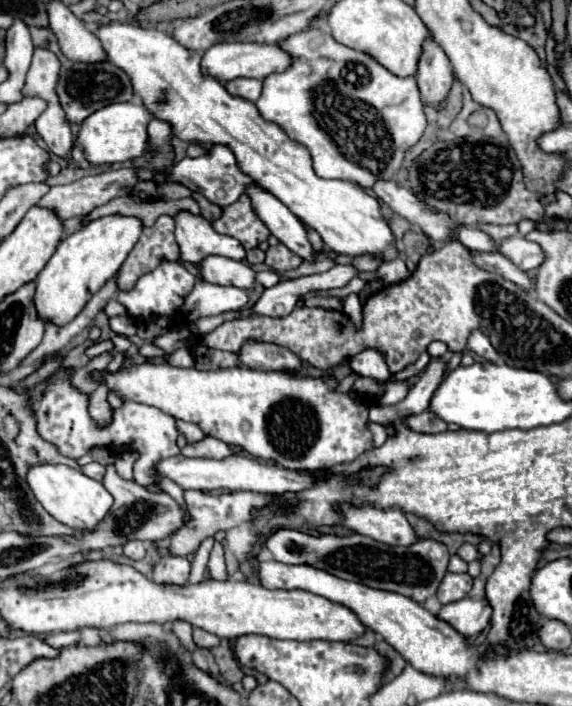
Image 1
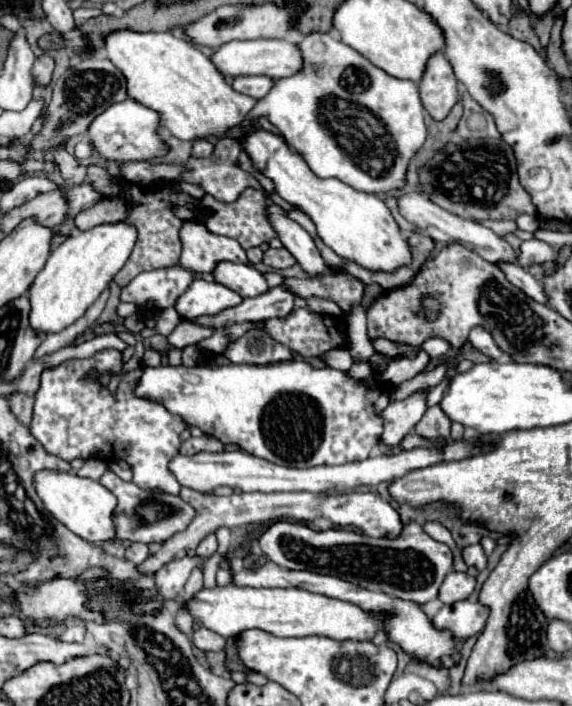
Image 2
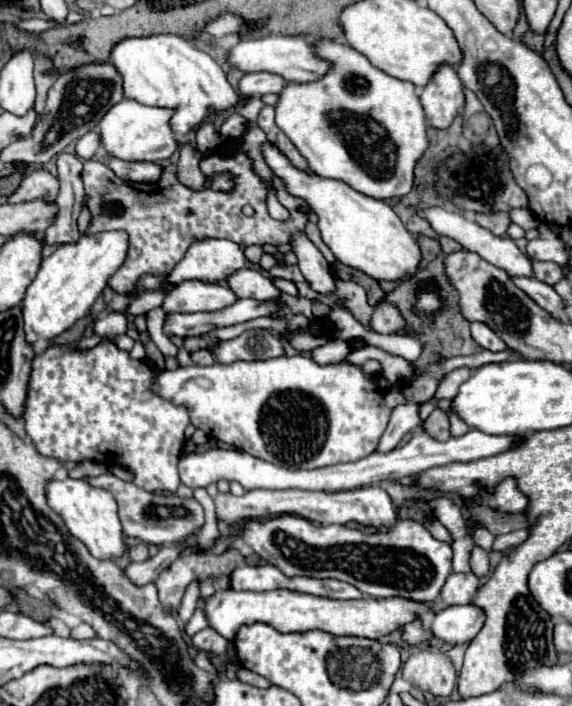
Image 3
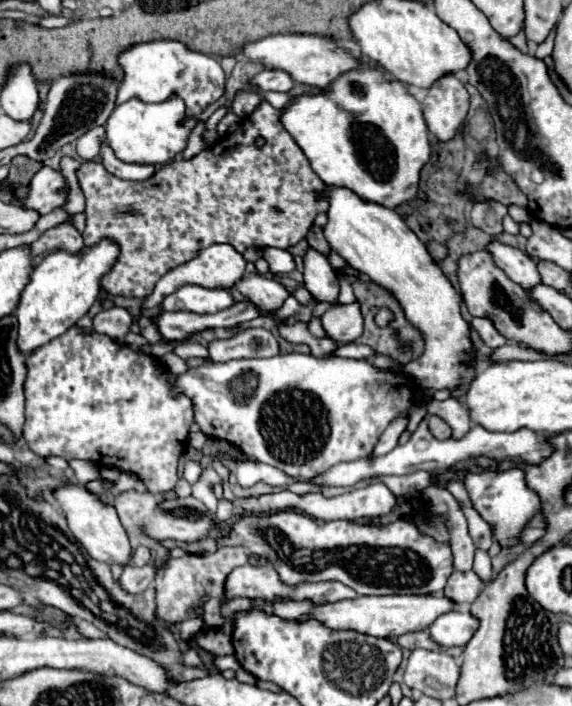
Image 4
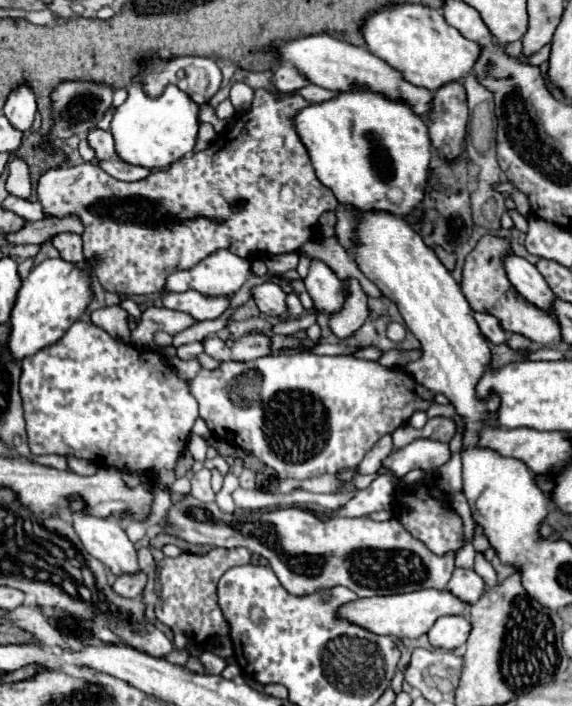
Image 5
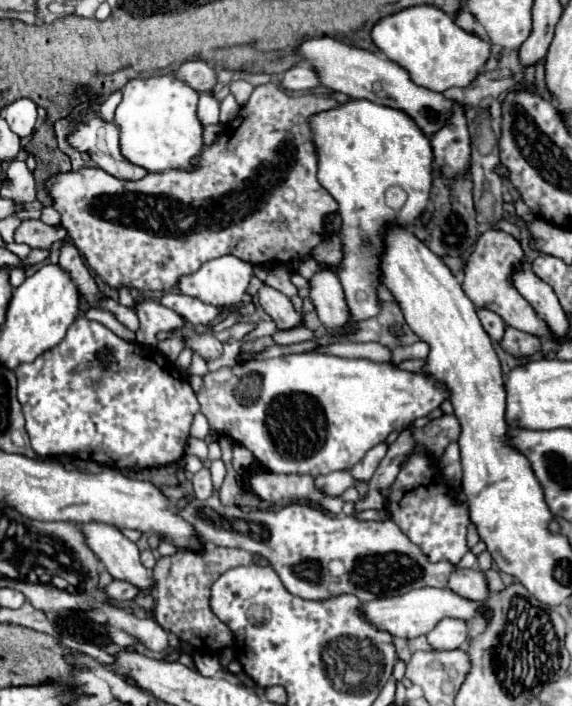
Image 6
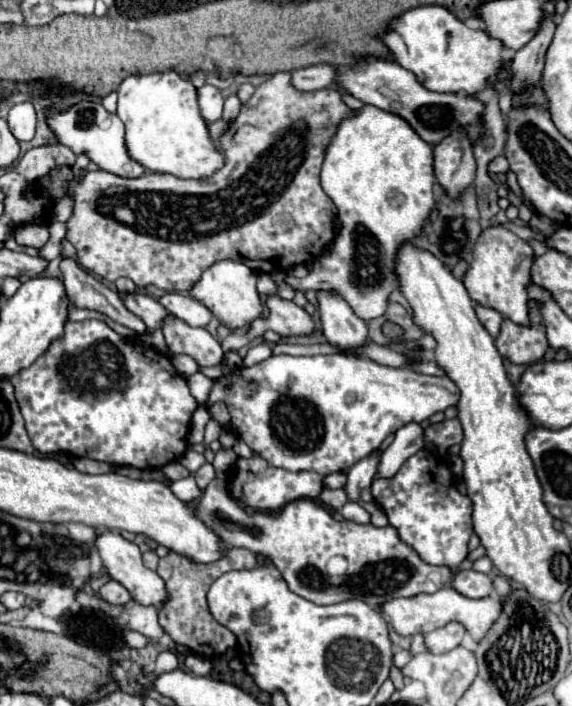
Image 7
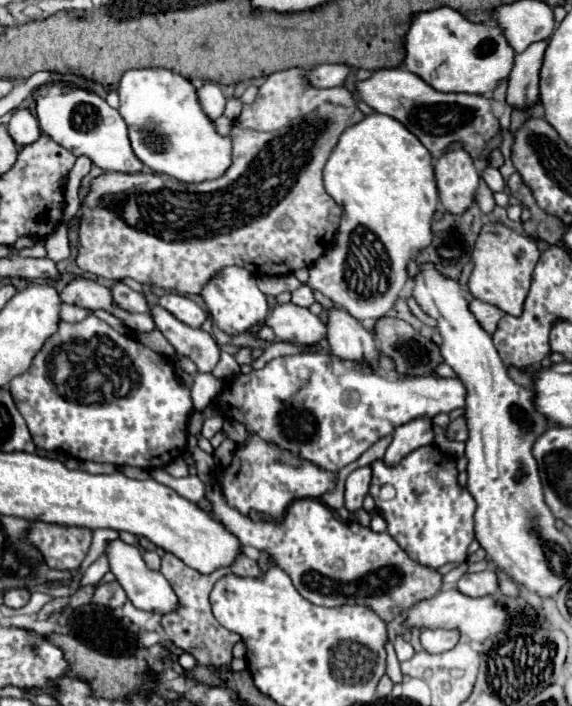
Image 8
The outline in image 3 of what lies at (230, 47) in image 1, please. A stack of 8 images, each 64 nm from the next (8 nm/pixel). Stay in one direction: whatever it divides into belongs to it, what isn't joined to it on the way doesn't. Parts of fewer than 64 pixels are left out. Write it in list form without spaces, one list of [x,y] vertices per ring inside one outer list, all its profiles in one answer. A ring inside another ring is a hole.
[[[270,34],[270,36],[260,36],[260,38],[242,38],[238,44],[234,44],[228,50],[226,62],[232,68],[238,68],[242,72],[270,72],[278,74],[288,82],[312,82],[318,80],[320,76],[326,74],[328,62],[316,58],[312,52],[312,40],[308,38],[294,38],[294,36],[280,36],[280,34]]]

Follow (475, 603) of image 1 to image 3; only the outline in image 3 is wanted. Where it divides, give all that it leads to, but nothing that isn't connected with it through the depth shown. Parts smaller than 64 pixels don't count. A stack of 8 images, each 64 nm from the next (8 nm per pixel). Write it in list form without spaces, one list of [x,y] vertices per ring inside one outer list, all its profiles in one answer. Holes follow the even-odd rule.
[[[474,604],[448,606],[434,616],[430,630],[446,644],[470,642],[484,626],[484,612]]]

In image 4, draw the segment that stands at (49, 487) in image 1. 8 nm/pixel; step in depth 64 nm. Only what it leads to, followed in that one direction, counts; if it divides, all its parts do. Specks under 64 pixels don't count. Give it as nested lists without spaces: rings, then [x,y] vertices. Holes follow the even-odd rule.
[[[66,482],[64,486],[54,488],[52,496],[58,502],[58,506],[64,510],[70,532],[76,536],[76,540],[80,540],[80,544],[94,560],[100,560],[106,564],[128,564],[132,548],[128,542],[126,530],[120,524],[116,508],[112,504],[102,502],[100,496],[96,496],[94,492],[88,492],[88,488],[76,482]]]

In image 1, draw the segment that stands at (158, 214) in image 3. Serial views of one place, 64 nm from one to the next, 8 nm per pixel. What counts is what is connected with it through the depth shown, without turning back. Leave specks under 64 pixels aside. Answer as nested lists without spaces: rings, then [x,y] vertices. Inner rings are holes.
[[[246,194],[222,210],[224,210],[222,218],[212,224],[216,232],[238,238],[246,250],[252,250],[260,242],[268,240],[270,232],[264,226],[264,222],[254,214],[250,206],[250,198]],[[160,216],[154,226],[144,228],[140,240],[130,250],[126,262],[120,268],[118,286],[120,290],[132,288],[136,280],[148,272],[152,272],[162,258],[178,260],[180,248],[174,240],[174,218]]]

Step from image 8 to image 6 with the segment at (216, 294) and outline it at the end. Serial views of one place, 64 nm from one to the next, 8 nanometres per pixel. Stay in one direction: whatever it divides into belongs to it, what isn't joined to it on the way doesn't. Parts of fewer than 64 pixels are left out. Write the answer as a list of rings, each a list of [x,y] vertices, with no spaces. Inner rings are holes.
[[[220,256],[216,260],[208,260],[200,266],[198,272],[194,272],[192,276],[180,276],[180,280],[176,282],[176,288],[188,296],[196,296],[202,302],[220,306],[220,308],[228,308],[236,302],[244,302],[242,308],[238,308],[236,312],[240,314],[252,314],[254,306],[252,306],[252,298],[246,294],[248,282],[252,278],[252,266],[236,256]]]

